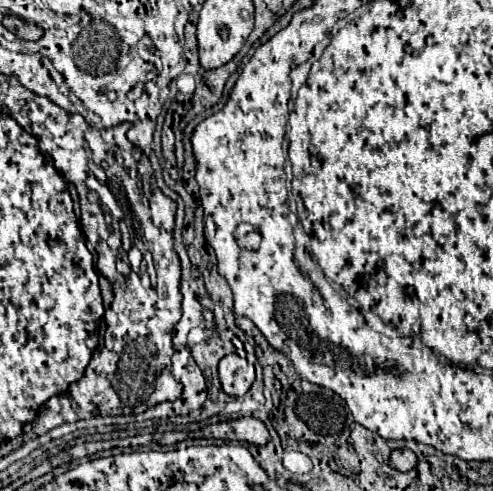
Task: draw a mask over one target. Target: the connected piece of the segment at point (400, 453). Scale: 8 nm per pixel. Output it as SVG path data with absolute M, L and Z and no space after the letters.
M396 449L390 455L390 467L398 469L398 471L410 471L416 467L416 455L410 449Z

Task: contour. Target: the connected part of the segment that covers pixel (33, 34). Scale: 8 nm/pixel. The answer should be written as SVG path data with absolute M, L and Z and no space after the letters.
M4 17L4 27L8 31L12 31L16 37L20 39L28 39L28 41L38 41L42 35L44 35L44 29L38 27L36 23L28 23L28 21L22 21L18 17Z

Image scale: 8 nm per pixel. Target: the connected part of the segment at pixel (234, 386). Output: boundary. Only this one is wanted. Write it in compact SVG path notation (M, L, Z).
M232 353L220 361L220 383L226 395L244 395L254 383L254 365Z

